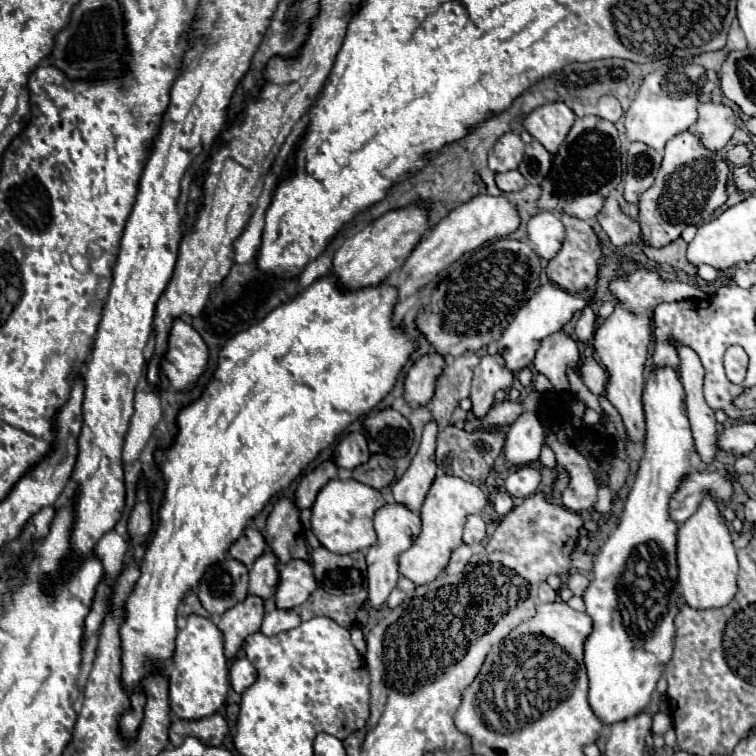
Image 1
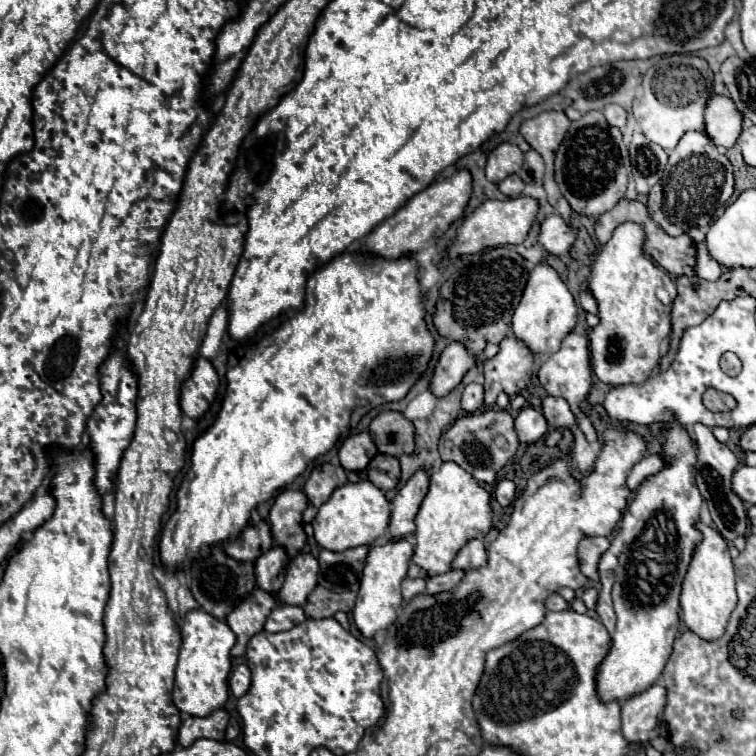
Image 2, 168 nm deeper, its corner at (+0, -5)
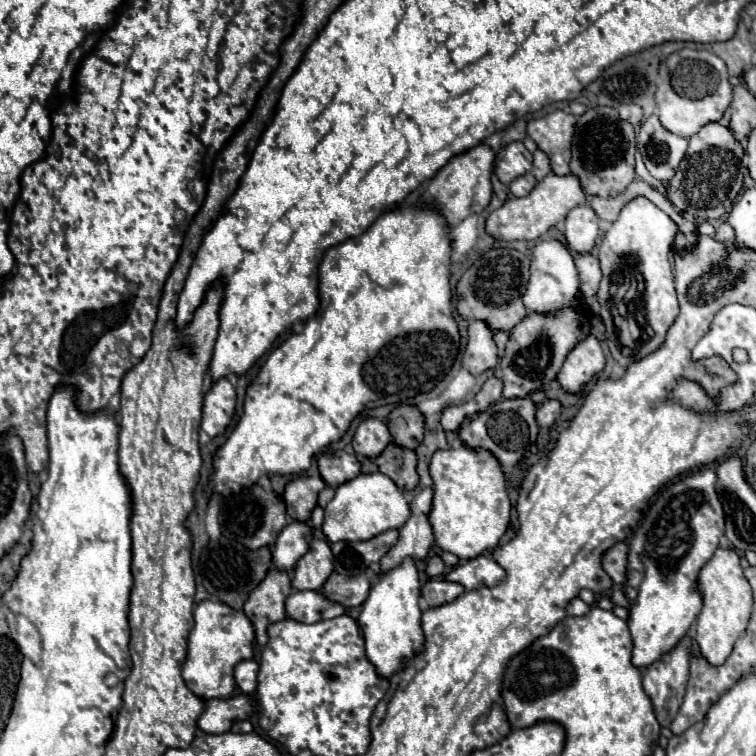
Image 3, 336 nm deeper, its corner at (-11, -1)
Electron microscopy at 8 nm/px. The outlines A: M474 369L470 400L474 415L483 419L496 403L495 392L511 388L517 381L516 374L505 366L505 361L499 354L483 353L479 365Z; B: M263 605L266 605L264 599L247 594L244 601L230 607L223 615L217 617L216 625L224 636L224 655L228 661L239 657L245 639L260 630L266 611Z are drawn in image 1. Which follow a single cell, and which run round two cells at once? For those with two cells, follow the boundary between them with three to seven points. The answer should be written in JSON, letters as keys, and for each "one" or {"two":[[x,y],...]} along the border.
{"A":"one","B":"one"}

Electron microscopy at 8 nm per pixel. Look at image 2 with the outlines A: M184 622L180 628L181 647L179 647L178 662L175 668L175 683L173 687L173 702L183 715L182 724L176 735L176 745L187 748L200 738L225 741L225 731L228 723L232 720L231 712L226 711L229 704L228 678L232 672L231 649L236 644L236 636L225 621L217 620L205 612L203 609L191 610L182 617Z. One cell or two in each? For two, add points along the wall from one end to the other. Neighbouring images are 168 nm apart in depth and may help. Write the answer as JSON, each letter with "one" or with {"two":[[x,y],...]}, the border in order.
{"A":{"two":[[224,708],[215,709],[204,716],[188,714],[183,716]]}}

